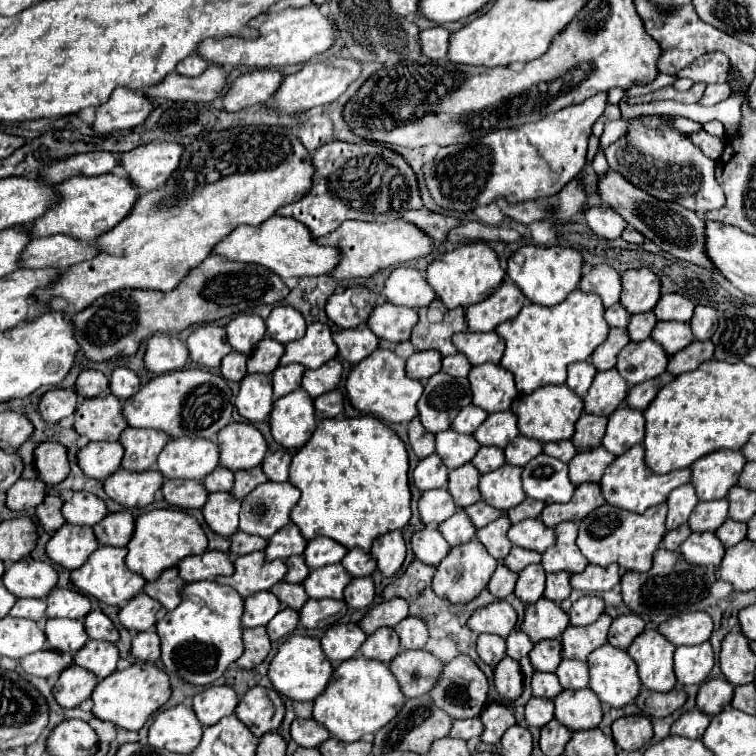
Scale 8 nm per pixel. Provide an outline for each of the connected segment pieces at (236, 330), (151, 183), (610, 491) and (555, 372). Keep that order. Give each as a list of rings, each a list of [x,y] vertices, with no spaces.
[[[240,315],[226,325],[226,335],[234,351],[248,355],[266,335],[266,325],[264,319],[258,315]]]
[[[178,143],[140,145],[124,153],[120,165],[126,169],[134,185],[146,191],[154,191],[156,187],[166,183],[166,179],[170,179],[170,175],[176,171],[182,149],[184,147]]]
[[[634,445],[626,453],[616,457],[614,463],[610,463],[610,467],[606,467],[604,477],[600,481],[600,489],[602,489],[602,497],[606,499],[608,505],[614,505],[618,509],[626,509],[626,511],[632,511],[632,513],[644,513],[648,507],[664,503],[672,489],[676,489],[676,487],[680,487],[688,481],[690,481],[688,469],[670,471],[666,475],[654,475],[644,465],[644,447]]]
[[[576,289],[566,301],[554,307],[528,303],[522,311],[496,327],[504,339],[506,349],[500,365],[516,379],[516,389],[526,395],[542,385],[562,385],[566,381],[566,367],[576,361],[586,361],[592,351],[606,339],[608,325],[604,321],[604,307],[598,295]]]

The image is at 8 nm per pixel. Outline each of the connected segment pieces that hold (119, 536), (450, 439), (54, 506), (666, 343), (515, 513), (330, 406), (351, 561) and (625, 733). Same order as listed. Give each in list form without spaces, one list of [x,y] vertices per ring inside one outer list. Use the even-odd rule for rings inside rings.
[[[128,511],[110,513],[92,527],[100,545],[126,547],[134,533],[134,517]]]
[[[450,429],[436,435],[436,453],[448,469],[468,463],[478,453],[478,449],[480,445],[472,435],[460,435]]]
[[[48,495],[38,507],[36,507],[36,517],[40,521],[40,527],[46,533],[54,533],[56,529],[60,529],[64,525],[64,517],[60,513],[62,507],[62,499]]]
[[[658,321],[650,337],[664,347],[668,355],[674,355],[676,351],[684,349],[688,343],[692,343],[692,331],[688,323],[680,321]]]
[[[524,499],[520,505],[508,509],[508,517],[512,521],[512,525],[524,521],[524,519],[536,519],[540,513],[542,513],[544,505],[540,501],[534,501],[534,499]]]
[[[338,389],[330,391],[330,393],[324,393],[320,397],[314,399],[314,409],[316,409],[316,419],[330,419],[330,417],[336,417],[342,413],[342,393]]]
[[[350,549],[340,563],[352,577],[366,577],[366,575],[372,575],[376,569],[376,561],[360,549]]]
[[[644,715],[620,717],[612,723],[612,739],[624,751],[636,751],[652,739],[652,725]]]

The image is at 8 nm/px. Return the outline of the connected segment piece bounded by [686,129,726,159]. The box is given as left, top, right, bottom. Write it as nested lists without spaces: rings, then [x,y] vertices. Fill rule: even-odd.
[[[704,129],[702,131],[696,131],[696,133],[688,133],[686,135],[704,155],[708,155],[710,159],[718,159],[724,151],[724,139],[722,137],[714,137],[710,133],[706,133]]]

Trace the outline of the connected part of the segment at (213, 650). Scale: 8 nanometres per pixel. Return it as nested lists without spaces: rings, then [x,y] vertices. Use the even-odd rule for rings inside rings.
[[[196,581],[182,589],[182,603],[158,619],[156,633],[160,637],[160,659],[166,671],[180,675],[192,685],[208,685],[216,681],[230,663],[242,655],[242,617],[244,599],[226,585],[216,581]]]

